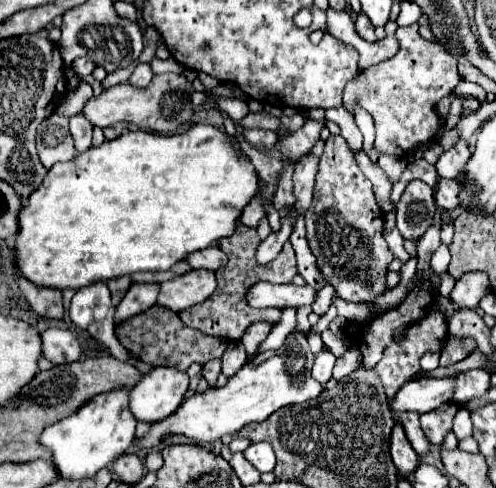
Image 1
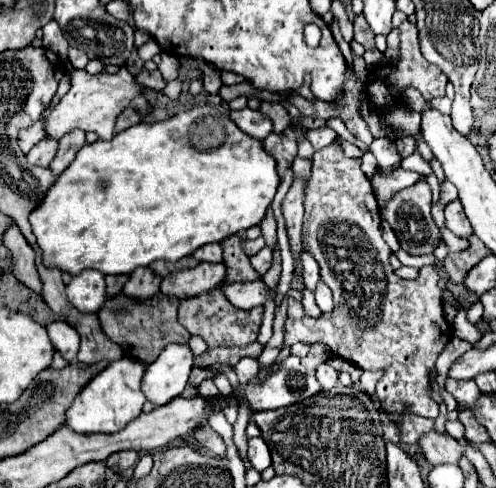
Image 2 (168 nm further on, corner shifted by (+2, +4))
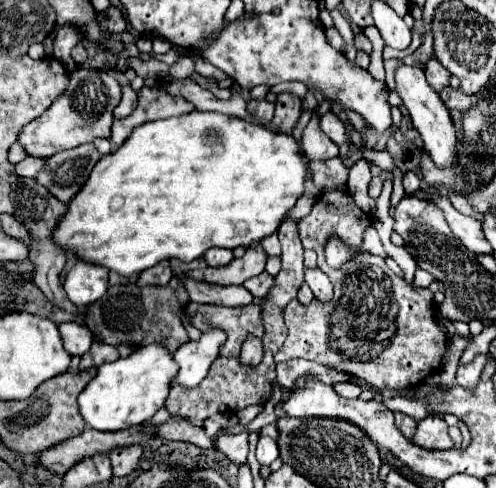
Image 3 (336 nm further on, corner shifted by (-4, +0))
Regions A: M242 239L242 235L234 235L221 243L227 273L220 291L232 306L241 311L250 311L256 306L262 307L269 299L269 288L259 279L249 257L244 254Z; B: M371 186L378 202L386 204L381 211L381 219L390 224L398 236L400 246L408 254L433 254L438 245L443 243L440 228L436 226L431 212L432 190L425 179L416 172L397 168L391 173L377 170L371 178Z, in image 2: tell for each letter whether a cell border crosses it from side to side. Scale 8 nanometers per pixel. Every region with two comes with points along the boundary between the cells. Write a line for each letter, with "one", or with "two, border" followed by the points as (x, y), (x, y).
A: two, border (258, 279), (241, 280), (225, 282)
B: two, border (422, 178), (416, 183), (400, 189), (386, 204)

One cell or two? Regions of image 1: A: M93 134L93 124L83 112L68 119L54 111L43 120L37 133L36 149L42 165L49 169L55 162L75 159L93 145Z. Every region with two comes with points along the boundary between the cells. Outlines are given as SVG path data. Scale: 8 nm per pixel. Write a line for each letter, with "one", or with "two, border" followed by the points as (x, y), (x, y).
A: two, border (69, 119), (68, 128), (77, 153)

